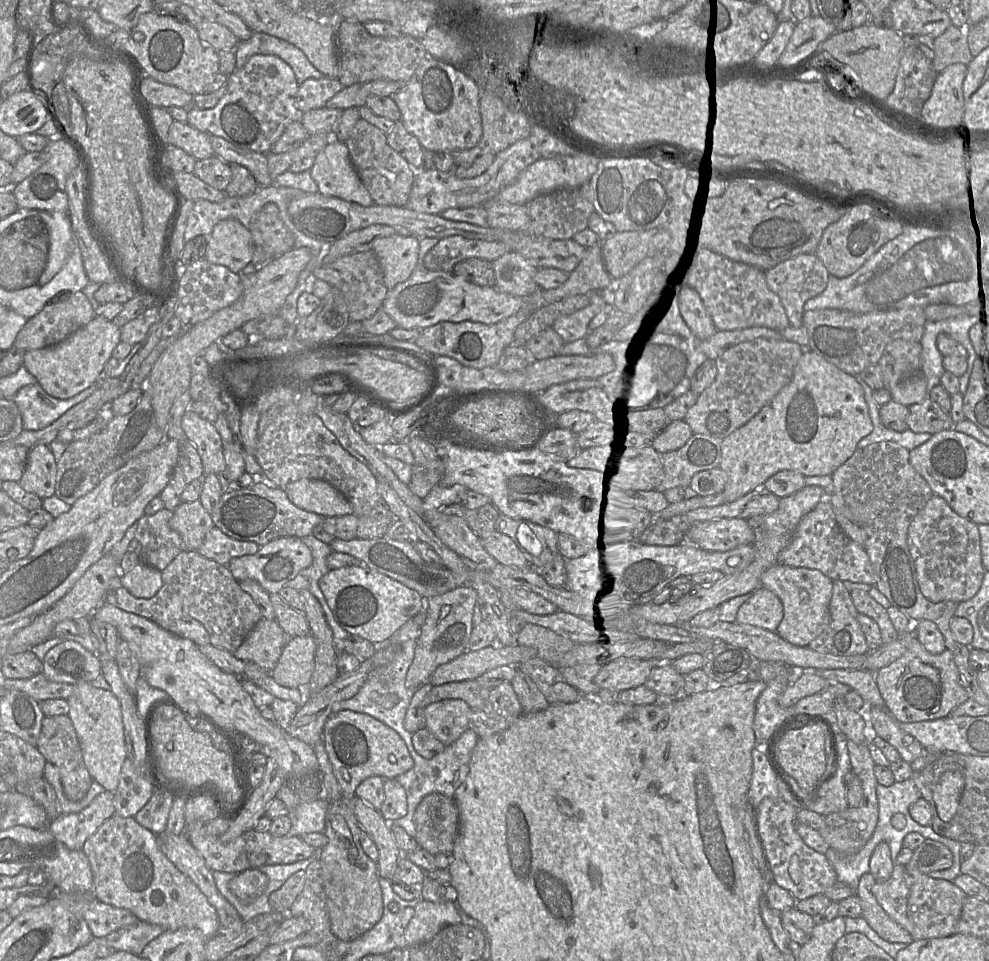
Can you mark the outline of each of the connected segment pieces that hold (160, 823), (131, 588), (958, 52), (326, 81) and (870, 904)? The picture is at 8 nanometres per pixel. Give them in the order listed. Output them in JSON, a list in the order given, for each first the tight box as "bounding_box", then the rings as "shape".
[{"bounding_box":[134,791,173,835],"shape":[[[154,791],[150,800],[134,816],[136,821],[155,835],[164,833],[173,804],[172,796],[165,791]]]},{"bounding_box":[121,563,163,599],"shape":[[[139,563],[128,573],[121,577],[122,586],[134,597],[149,599],[154,597],[163,586],[161,571]]]},{"bounding_box":[932,25,972,73],"shape":[[[950,25],[943,34],[934,38],[932,63],[937,73],[954,63],[968,65],[972,58],[965,28]]]},{"bounding_box":[296,77,344,112],"shape":[[[328,77],[307,79],[299,84],[296,107],[300,112],[323,108],[328,100],[343,88],[344,86],[338,79]]]},{"bounding_box":[856,872,914,943],"shape":[[[870,872],[860,877],[856,895],[861,901],[861,917],[882,939],[891,943],[912,943],[914,939],[910,933],[892,920],[875,899],[872,893],[875,883],[876,880]]]}]

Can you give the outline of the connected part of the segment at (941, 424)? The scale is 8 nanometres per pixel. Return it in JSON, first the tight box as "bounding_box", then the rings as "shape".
{"bounding_box":[907,397,953,434],"shape":[[[928,397],[921,403],[908,407],[907,429],[913,433],[936,434],[953,428],[949,414],[933,403]]]}

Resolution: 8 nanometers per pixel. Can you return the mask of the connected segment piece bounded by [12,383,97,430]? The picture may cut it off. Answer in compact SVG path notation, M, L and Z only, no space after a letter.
M36 383L20 388L12 400L22 415L23 429L40 430L52 424L76 404L87 399L96 388L97 383L93 383L74 397L61 400L48 395Z

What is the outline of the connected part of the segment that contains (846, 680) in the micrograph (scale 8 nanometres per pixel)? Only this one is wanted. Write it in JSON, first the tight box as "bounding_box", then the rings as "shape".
{"bounding_box":[801,669,886,710],"shape":[[[814,669],[801,670],[803,673],[815,674],[827,682],[839,682],[848,685],[856,691],[867,706],[876,706],[886,710],[885,702],[880,694],[875,680],[875,673],[868,670],[850,669]]]}

